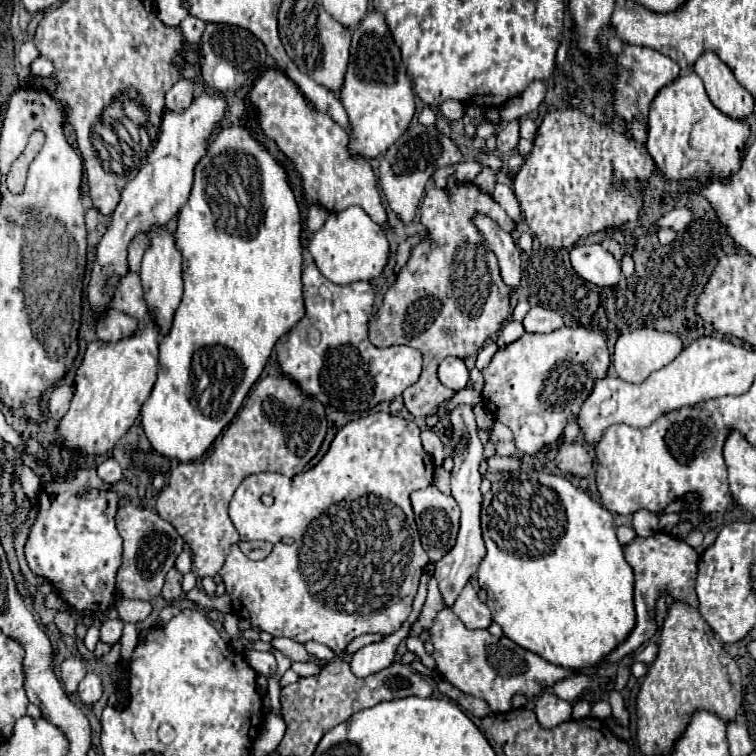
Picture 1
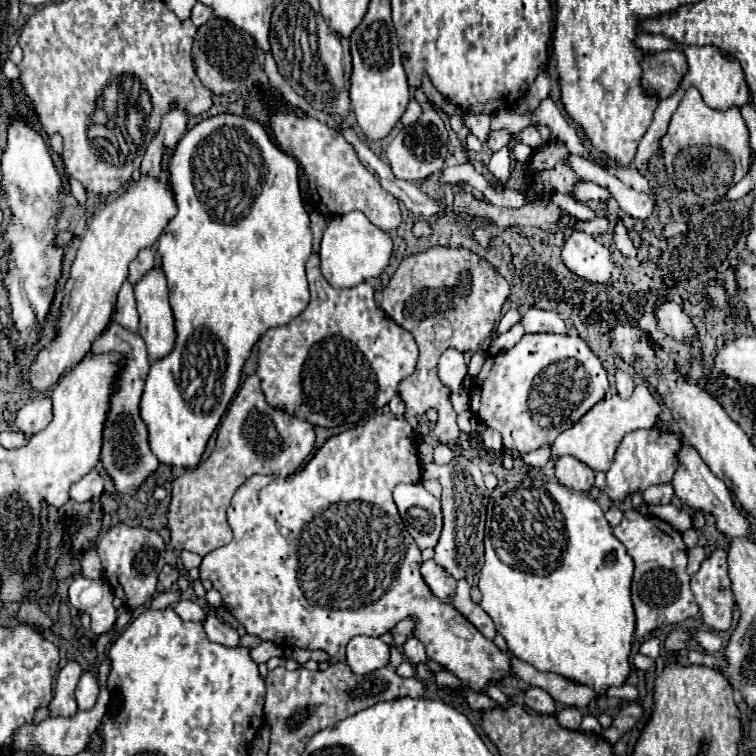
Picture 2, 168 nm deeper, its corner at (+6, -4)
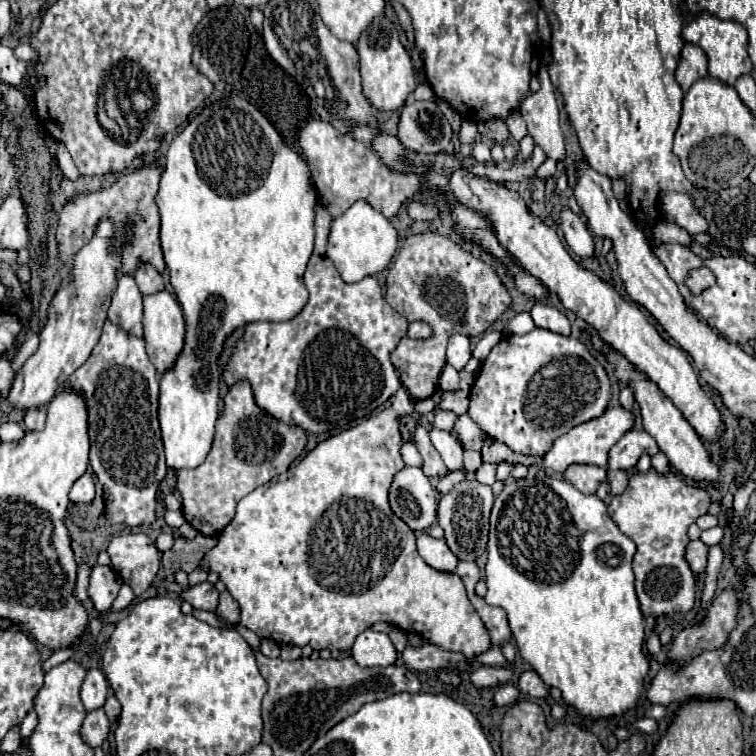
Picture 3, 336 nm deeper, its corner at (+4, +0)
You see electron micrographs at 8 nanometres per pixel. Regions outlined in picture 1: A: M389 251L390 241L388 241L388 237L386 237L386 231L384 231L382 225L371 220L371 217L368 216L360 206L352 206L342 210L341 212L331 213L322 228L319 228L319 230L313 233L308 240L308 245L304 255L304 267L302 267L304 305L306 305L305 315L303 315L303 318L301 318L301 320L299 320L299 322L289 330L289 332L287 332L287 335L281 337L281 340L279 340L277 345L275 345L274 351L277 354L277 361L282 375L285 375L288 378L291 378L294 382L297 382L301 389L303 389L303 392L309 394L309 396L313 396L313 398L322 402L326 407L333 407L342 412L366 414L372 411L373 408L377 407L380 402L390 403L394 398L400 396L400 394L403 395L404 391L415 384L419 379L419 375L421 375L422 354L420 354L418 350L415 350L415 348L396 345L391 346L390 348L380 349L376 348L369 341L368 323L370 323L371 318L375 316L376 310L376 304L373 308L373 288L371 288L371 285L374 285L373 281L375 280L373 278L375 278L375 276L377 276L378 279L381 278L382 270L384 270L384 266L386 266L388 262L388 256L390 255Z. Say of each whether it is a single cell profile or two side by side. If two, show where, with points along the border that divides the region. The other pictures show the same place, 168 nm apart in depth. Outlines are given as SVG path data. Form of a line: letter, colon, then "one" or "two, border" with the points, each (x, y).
A: two, border (306, 252), (316, 267), (334, 283), (346, 284), (358, 280), (372, 282)

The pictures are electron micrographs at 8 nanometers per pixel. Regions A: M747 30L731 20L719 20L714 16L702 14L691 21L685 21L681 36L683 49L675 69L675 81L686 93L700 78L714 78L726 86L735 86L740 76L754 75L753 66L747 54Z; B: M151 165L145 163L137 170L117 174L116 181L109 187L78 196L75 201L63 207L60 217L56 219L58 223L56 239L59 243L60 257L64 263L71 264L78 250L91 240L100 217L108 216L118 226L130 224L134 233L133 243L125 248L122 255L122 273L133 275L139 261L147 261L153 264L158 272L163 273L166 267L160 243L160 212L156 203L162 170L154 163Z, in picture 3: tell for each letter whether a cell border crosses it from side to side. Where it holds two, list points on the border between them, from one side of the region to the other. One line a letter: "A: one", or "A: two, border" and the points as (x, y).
A: two, border (684, 43), (697, 45), (706, 55), (708, 76)
B: one

